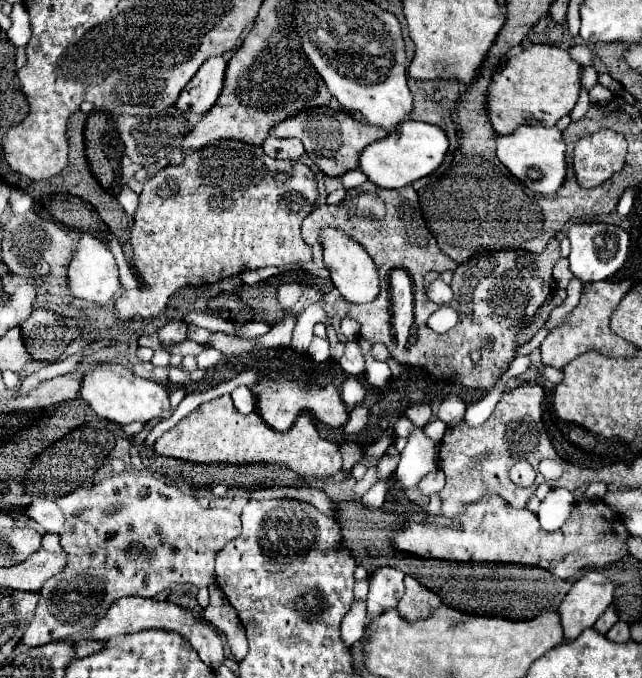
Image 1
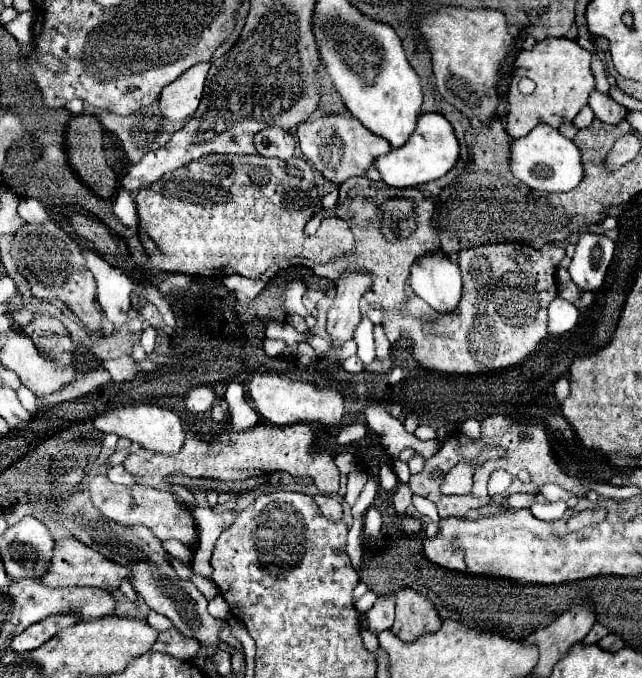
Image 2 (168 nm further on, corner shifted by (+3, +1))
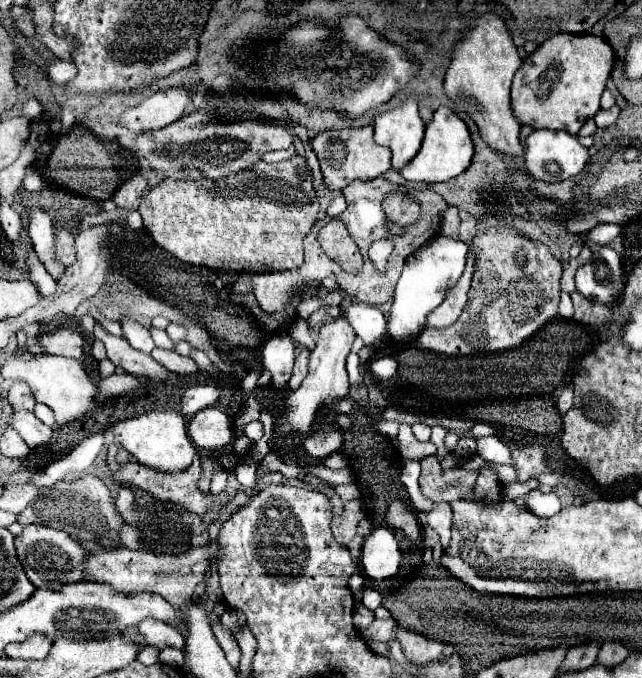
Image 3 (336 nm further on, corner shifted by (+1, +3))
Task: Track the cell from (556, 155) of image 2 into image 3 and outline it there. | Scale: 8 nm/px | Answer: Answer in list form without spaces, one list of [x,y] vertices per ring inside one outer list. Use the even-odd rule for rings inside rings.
[[[537,129],[525,139],[525,167],[527,173],[533,179],[545,181],[545,183],[557,183],[565,181],[569,177],[575,177],[583,171],[589,155],[583,145],[577,143],[577,139],[565,131],[551,131],[551,129]]]

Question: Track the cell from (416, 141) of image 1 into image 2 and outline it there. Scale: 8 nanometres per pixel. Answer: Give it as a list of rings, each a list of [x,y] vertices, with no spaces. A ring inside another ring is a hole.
[[[425,113],[419,117],[413,137],[399,149],[391,149],[387,155],[375,161],[375,169],[383,181],[391,187],[417,187],[447,175],[459,159],[459,141],[451,123],[439,113]]]

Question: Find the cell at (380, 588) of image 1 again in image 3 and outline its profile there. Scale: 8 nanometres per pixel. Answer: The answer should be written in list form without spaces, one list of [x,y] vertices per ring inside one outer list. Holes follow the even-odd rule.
[[[389,617],[389,619],[375,619],[371,623],[371,627],[365,633],[361,633],[361,635],[363,635],[365,641],[371,641],[371,639],[375,639],[375,641],[391,641],[395,625],[397,623],[395,623],[393,617]]]

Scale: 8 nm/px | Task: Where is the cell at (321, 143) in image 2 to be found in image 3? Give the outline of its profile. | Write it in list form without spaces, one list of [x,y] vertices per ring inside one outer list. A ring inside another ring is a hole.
[[[371,125],[359,127],[359,129],[345,127],[345,129],[321,131],[311,139],[311,147],[317,153],[317,159],[321,163],[327,189],[343,189],[355,179],[369,181],[373,177],[383,175],[387,169],[391,169],[391,151],[389,147],[381,147],[373,141]]]

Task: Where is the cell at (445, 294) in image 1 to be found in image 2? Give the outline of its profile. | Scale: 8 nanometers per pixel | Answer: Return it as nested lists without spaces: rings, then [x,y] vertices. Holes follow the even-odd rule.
[[[441,249],[419,257],[409,269],[409,287],[439,313],[451,313],[461,299],[461,269]]]

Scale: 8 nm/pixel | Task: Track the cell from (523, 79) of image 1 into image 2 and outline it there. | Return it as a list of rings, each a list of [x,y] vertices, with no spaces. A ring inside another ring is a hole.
[[[549,37],[539,41],[531,51],[521,51],[513,67],[513,81],[509,85],[509,115],[505,119],[505,129],[513,139],[527,135],[539,123],[549,123],[555,129],[563,123],[573,123],[575,115],[589,103],[589,95],[595,91],[591,53],[577,41],[565,37]],[[521,77],[529,77],[537,83],[537,89],[531,95],[523,95],[517,89]]]

